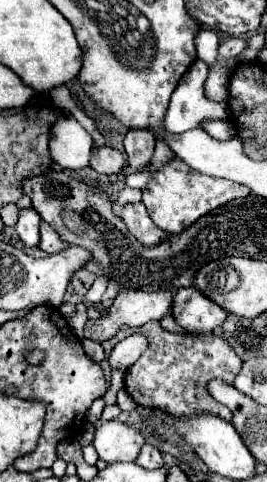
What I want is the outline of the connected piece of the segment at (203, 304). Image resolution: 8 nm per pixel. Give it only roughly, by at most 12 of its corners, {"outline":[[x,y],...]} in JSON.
{"outline":[[194,286],[172,298],[174,320],[192,334],[208,334],[226,320]]}

